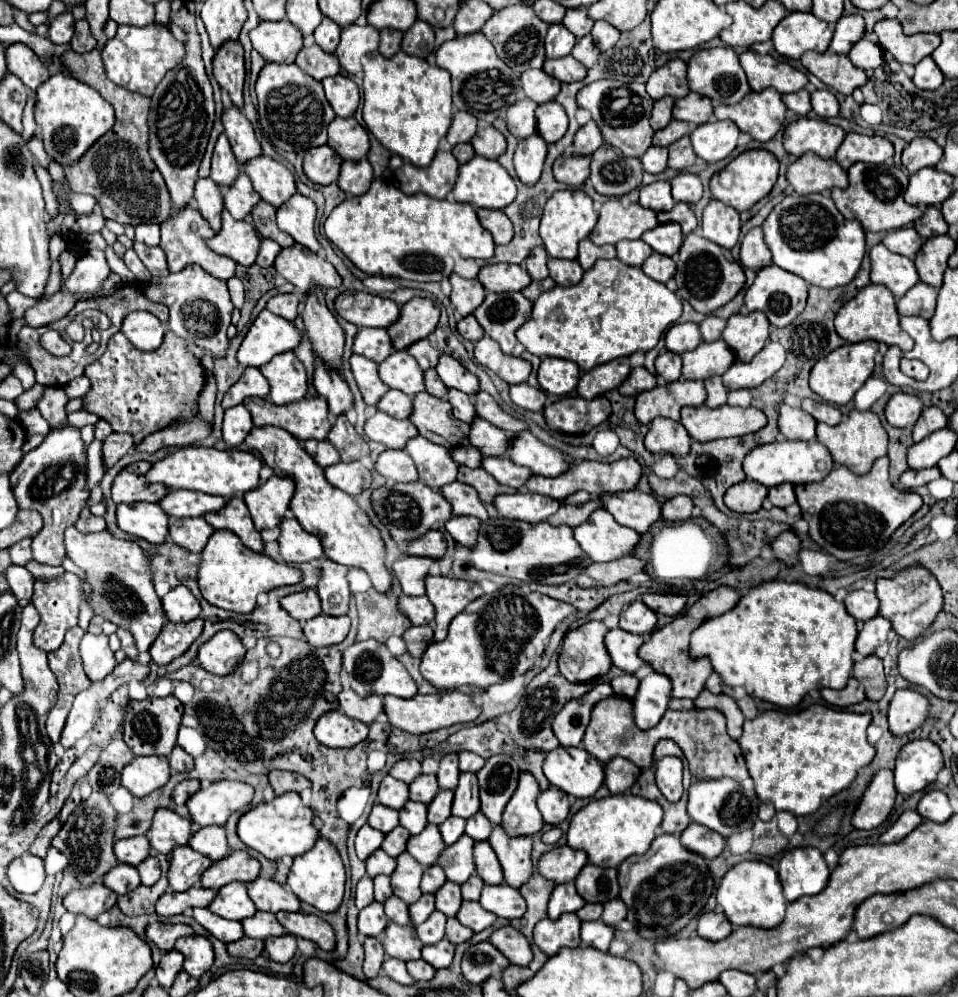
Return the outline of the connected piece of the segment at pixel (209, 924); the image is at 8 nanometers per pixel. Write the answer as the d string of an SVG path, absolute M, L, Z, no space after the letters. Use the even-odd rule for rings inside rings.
M193 908L193 918L209 932L213 934L217 940L229 944L235 942L239 938L243 938L243 926L241 922L233 922L233 920L225 920L213 912L209 912L207 908Z

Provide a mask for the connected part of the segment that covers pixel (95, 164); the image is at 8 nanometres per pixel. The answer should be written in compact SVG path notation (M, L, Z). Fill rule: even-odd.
M97 48L85 54L77 54L69 50L59 58L59 62L65 66L67 72L71 72L71 76L95 88L113 106L115 124L83 154L83 160L77 160L75 164L63 168L67 178L65 184L53 182L53 194L59 200L59 212L55 218L47 222L47 234L55 236L61 232L61 224L65 220L63 208L71 210L71 200L69 200L71 194L95 196L103 210L103 216L117 220L121 224L141 224L141 222L161 224L163 220L167 220L171 212L171 196L167 192L163 176L159 174L157 166L149 156L149 128L147 128L149 98L139 96L135 92L127 92L127 88L119 88L117 84L113 84L105 76L101 54Z

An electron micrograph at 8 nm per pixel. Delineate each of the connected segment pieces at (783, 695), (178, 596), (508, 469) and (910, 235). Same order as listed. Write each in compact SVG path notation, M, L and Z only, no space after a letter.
M771 580L749 590L733 610L717 618L709 618L697 630L693 630L689 654L693 658L707 656L713 664L713 670L721 674L727 686L743 686L755 698L789 708L797 706L809 690L843 688L847 684L853 670L855 638L855 618L851 618L845 610L845 604L837 602L829 592L809 588L801 582Z
M183 586L169 590L161 598L161 604L163 604L167 620L171 620L171 622L187 622L201 614L201 606L199 606L197 598L191 594L191 590L187 590Z
M507 456L483 458L481 468L487 470L491 476L495 476L495 480L499 480L501 484L507 484L511 488L521 488L523 482L531 476L531 472L527 468L513 464Z
M907 226L907 228L901 228L901 230L893 230L889 234L885 234L883 238L883 244L895 252L895 254L903 254L907 258L913 258L917 254L917 250L921 248L925 240L915 232L915 228Z

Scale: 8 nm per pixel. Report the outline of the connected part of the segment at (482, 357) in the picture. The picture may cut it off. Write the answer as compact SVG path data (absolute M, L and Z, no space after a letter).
M483 336L475 344L475 360L481 366L485 366L491 372L495 372L507 384L527 382L527 376L531 372L531 364L527 360L503 354L499 344L495 344L495 340L491 340L489 336Z

